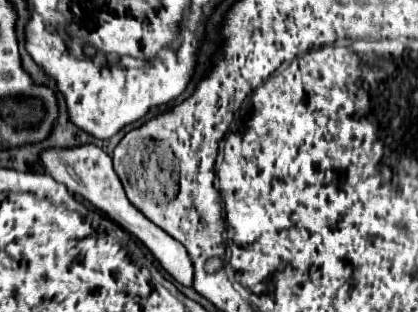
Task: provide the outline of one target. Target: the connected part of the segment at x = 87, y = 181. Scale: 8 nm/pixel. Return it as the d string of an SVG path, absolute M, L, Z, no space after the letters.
M84 144L84 146L78 146L78 148L66 148L66 150L52 148L52 150L44 150L40 154L40 158L42 158L42 164L44 164L46 172L54 180L66 184L72 194L78 194L78 196L86 198L90 204L94 204L98 210L106 212L122 228L126 228L130 234L134 234L154 254L154 258L162 264L162 268L176 282L180 282L182 286L192 286L194 268L192 268L192 262L188 258L188 252L180 246L178 240L174 240L164 230L160 230L156 224L152 224L140 210L136 210L130 204L116 172L112 170L112 158L102 148L98 148L96 144Z

